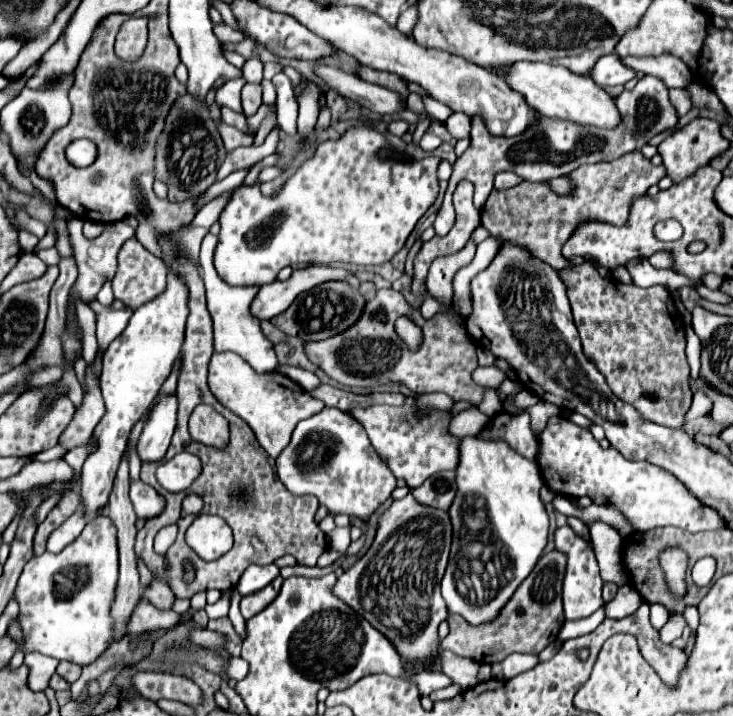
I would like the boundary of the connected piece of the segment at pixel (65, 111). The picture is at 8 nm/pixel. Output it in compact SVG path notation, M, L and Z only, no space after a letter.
M67 76L67 78L57 80L55 84L43 86L39 90L23 88L21 94L17 98L13 98L9 104L5 104L5 108L1 110L1 126L3 126L3 132L11 140L11 152L15 156L19 156L19 160L23 162L25 168L35 166L37 154L41 152L41 148L45 146L49 136L57 128L61 128L69 122L71 104L69 104L67 92L69 92L71 84L73 84L73 76Z

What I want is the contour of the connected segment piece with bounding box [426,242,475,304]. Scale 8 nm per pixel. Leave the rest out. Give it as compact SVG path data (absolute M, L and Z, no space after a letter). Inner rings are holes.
M467 242L467 246L451 256L443 256L433 260L428 271L426 286L432 291L435 299L441 300L441 304L453 304L453 276L459 268L467 266L475 256L475 244Z

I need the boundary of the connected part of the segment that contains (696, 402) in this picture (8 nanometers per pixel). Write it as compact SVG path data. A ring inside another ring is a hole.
M697 391L696 393L694 393L691 404L692 406L689 408L687 414L685 414L686 423L693 419L704 416L713 408L713 403L711 399L702 391Z

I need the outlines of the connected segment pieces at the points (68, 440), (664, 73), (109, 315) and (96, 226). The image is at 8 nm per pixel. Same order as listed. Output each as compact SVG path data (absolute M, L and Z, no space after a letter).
M97 356L93 366L87 366L87 386L89 386L89 392L85 394L83 406L75 412L71 424L67 426L67 430L63 432L63 436L59 440L67 450L85 444L91 438L91 434L93 434L95 426L99 424L101 416L105 414L101 390L97 386L97 374L99 372L101 372L101 356Z
M627 56L627 58L621 58L621 62L635 68L635 72L661 78L667 88L685 88L691 82L689 66L677 56L675 58L673 56L645 56L645 58Z
M97 300L91 302L91 308L97 316L97 342L99 342L99 352L105 354L107 346L125 330L129 318L131 318L131 308L125 310L113 310L101 306Z
M85 220L85 224L83 224L83 236L89 238L89 240L93 240L93 238L97 238L97 236L103 232L103 228L105 228L105 224Z

